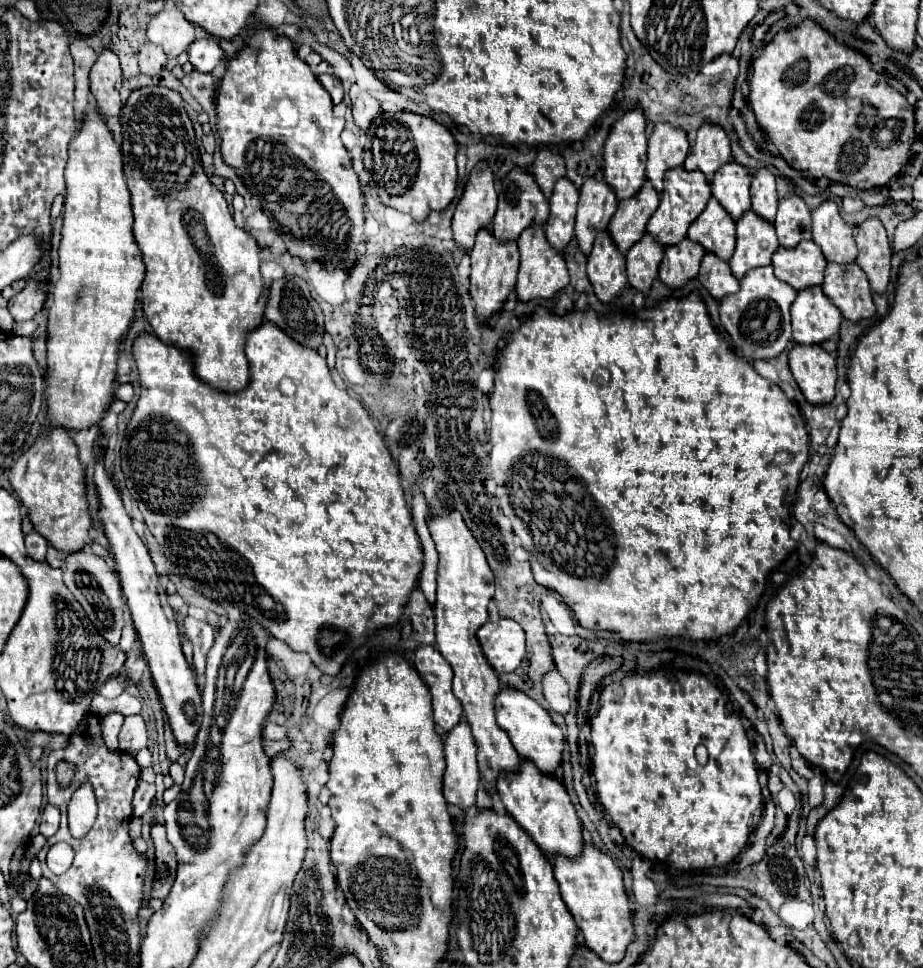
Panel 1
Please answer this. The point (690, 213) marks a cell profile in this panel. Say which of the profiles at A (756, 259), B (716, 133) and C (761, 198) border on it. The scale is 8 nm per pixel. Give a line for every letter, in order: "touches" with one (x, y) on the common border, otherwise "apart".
A: apart
B: touches (699, 171)
C: apart

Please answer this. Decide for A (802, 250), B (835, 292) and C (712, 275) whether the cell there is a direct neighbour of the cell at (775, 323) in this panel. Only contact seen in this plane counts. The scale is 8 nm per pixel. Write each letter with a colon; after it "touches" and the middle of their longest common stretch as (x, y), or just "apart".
A: touches (781, 280)
B: apart
C: touches (732, 293)

